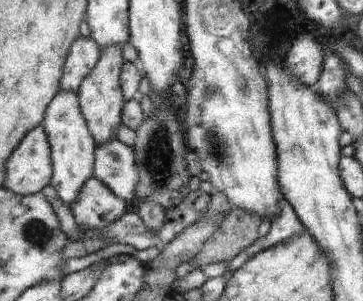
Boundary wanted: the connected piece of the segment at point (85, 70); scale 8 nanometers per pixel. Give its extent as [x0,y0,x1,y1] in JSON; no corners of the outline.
[62,36,100,92]

